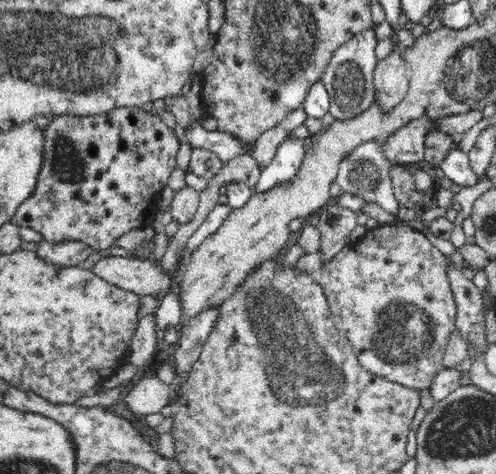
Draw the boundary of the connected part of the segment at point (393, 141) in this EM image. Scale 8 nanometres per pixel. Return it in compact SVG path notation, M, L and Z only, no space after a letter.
M422 117L396 129L383 142L386 158L393 165L421 165L424 158L424 136L434 126L434 119Z

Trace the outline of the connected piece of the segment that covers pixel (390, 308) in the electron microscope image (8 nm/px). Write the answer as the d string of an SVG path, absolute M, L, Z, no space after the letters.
M372 224L361 239L344 247L314 275L326 295L335 327L350 341L366 370L421 391L429 388L437 372L444 368L440 356L456 326L456 305L446 276L447 260L428 238L412 228Z

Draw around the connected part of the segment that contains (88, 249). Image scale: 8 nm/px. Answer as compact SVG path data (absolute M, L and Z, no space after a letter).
M43 241L39 244L36 254L50 264L69 267L81 266L94 253L98 253L98 250L80 241L67 243Z

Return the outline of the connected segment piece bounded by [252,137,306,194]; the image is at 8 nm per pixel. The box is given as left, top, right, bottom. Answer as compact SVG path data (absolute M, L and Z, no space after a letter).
M289 137L278 146L271 162L261 168L252 194L265 193L274 187L282 186L295 177L306 156L302 142L302 139Z

